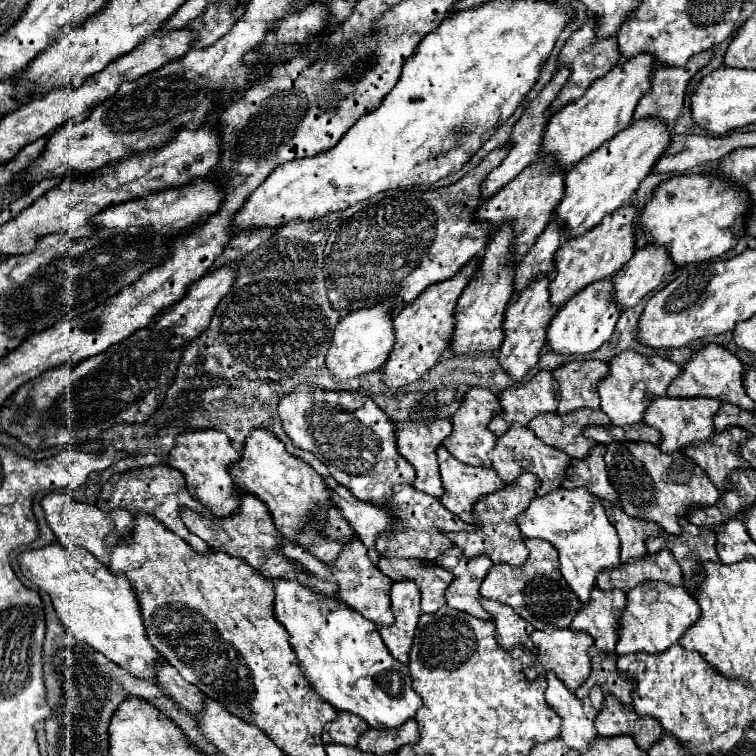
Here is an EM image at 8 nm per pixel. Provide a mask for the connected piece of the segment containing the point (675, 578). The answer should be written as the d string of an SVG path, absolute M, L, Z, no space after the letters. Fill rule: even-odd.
M662 548L656 554L644 554L642 558L632 558L618 568L608 568L598 574L596 582L602 590L620 588L628 592L646 580L664 580L674 586L682 584L680 566L668 548Z

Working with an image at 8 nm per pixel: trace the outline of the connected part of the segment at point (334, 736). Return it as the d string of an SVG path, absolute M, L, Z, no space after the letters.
M338 712L338 718L334 722L328 722L322 730L324 744L346 744L356 746L358 736L368 728L366 720L360 716L354 716L352 712Z

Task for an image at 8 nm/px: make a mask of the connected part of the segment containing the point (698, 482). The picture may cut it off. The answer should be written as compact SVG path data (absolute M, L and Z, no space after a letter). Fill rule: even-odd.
M610 442L606 448L604 460L608 478L618 492L622 508L628 516L654 520L668 534L678 536L678 532L682 532L678 518L686 516L692 506L712 506L720 496L716 486L710 484L706 472L682 452L664 454L658 452L658 446L648 442Z

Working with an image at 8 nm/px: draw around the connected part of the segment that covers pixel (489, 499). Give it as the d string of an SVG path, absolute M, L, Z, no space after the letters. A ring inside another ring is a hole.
M524 472L524 474L520 474L512 484L506 484L502 490L492 492L492 494L488 494L488 496L480 496L480 498L476 500L476 504L474 504L474 518L476 518L478 522L476 522L476 528L474 528L472 532L444 532L444 534L446 534L456 546L460 546L460 548L466 552L466 556L486 554L486 556L492 558L492 562L506 562L506 564L510 564L510 566L522 566L522 564L526 562L526 558L528 558L528 552L526 552L526 546L522 544L522 534L520 534L518 526L516 526L516 516L528 508L530 500L536 496L536 488L538 488L536 476L530 474L530 472Z

